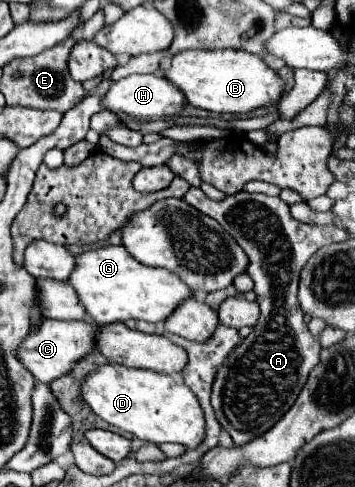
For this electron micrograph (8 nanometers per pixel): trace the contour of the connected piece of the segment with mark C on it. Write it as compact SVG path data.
M43 318L35 326L31 326L29 334L23 338L23 342L17 348L17 360L33 374L37 382L49 384L51 380L67 374L67 370L73 368L77 360L81 360L85 354L89 354L95 346L95 332L97 324L89 318L85 320L51 320Z

